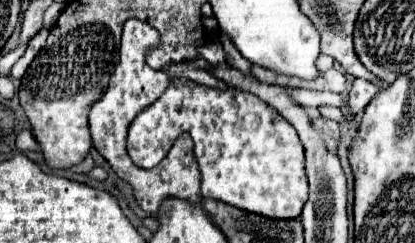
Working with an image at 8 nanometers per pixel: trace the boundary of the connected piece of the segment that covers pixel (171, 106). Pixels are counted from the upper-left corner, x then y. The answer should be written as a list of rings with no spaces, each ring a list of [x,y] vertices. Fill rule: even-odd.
[[[175,80],[155,104],[147,106],[131,122],[127,152],[137,166],[153,168],[167,156],[169,148],[181,132],[189,132],[193,140],[199,140],[199,172],[203,198],[215,198],[241,210],[271,218],[297,218],[301,214],[301,208],[309,198],[309,186],[303,166],[303,144],[297,136],[297,130],[273,106],[261,102],[261,98],[251,92],[223,92],[215,88],[203,88],[201,84],[189,80]]]

